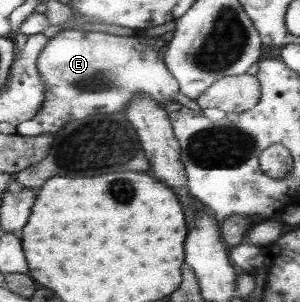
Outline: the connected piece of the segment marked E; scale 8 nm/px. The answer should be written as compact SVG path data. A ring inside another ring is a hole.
M62 29L54 35L38 59L38 68L42 73L43 81L47 86L46 103L33 119L16 126L17 134L27 137L37 137L44 133L57 133L63 129L65 123L75 119L85 119L89 115L99 113L117 113L124 111L126 105L138 96L139 92L148 93L163 107L169 103L175 93L180 91L180 83L166 62L167 50L171 48L171 41L163 41L161 37L111 37L111 33L101 31L77 31L75 29Z

